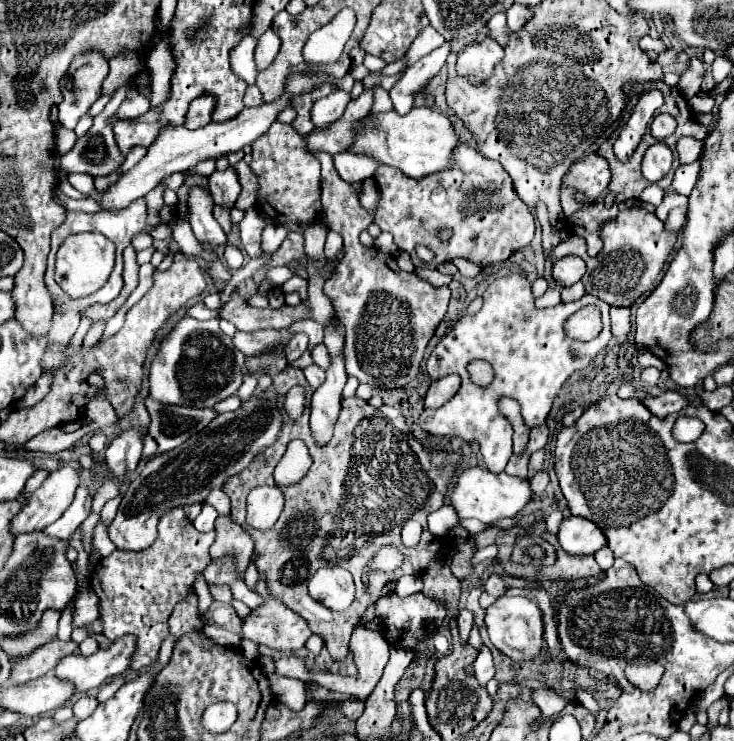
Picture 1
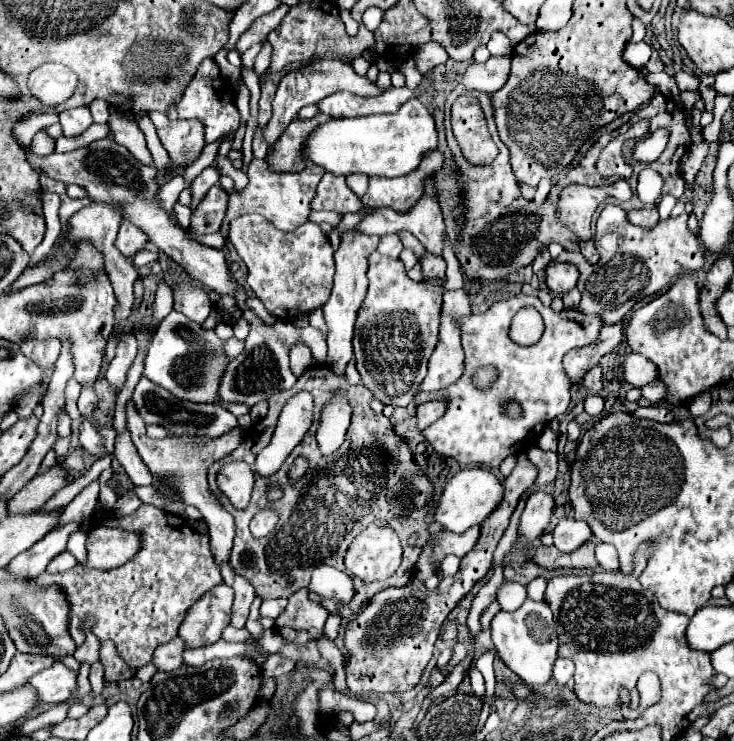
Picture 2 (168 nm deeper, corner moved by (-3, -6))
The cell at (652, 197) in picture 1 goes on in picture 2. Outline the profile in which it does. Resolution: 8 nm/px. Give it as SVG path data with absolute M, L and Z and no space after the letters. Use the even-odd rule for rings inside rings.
M663 194L661 202L659 202L659 206L657 206L661 220L667 220L667 218L669 218L669 214L671 214L671 210L673 210L675 202L677 202L677 200L675 200L671 194Z

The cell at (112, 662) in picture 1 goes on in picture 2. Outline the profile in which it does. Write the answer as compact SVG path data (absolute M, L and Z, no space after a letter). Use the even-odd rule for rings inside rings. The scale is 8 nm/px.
M57 660L51 668L31 676L31 680L27 680L25 686L35 688L39 702L59 704L75 692L77 684L75 684L75 672L71 672Z

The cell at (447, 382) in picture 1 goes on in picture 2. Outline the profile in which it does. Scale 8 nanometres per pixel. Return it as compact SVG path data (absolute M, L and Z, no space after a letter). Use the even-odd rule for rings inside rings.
M431 400L417 408L417 430L423 432L427 426L431 426L435 420L439 420L445 412L443 400Z

